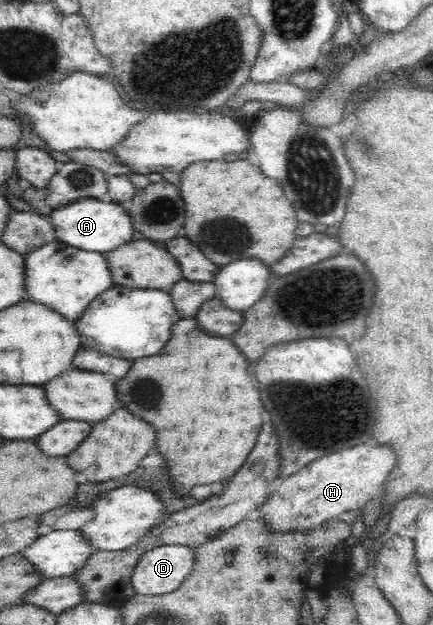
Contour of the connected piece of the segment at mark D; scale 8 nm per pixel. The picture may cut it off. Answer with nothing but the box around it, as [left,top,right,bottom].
[130,545,194,595]

